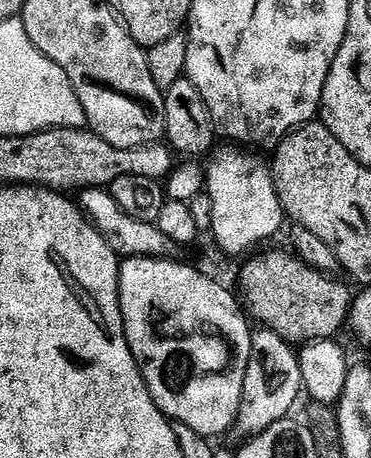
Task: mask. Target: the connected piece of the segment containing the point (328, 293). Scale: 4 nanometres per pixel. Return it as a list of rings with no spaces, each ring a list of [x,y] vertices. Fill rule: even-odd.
[[[284,248],[284,250],[267,250],[264,254],[257,254],[259,252],[252,253],[250,257],[246,259],[247,263],[243,266],[243,272],[239,276],[240,282],[243,284],[243,294],[242,297],[245,299],[247,297],[246,305],[249,307],[251,305],[250,313],[260,318],[261,322],[270,330],[275,331],[277,334],[280,334],[282,338],[286,339],[287,342],[291,344],[306,344],[308,342],[322,342],[324,340],[331,340],[336,337],[335,333],[342,328],[343,325],[348,325],[349,319],[351,317],[351,303],[353,301],[353,290],[350,290],[341,279],[335,278],[339,276],[332,276],[330,273],[318,270],[313,268],[309,264],[305,264],[300,260],[299,255],[292,252],[290,249]]]

